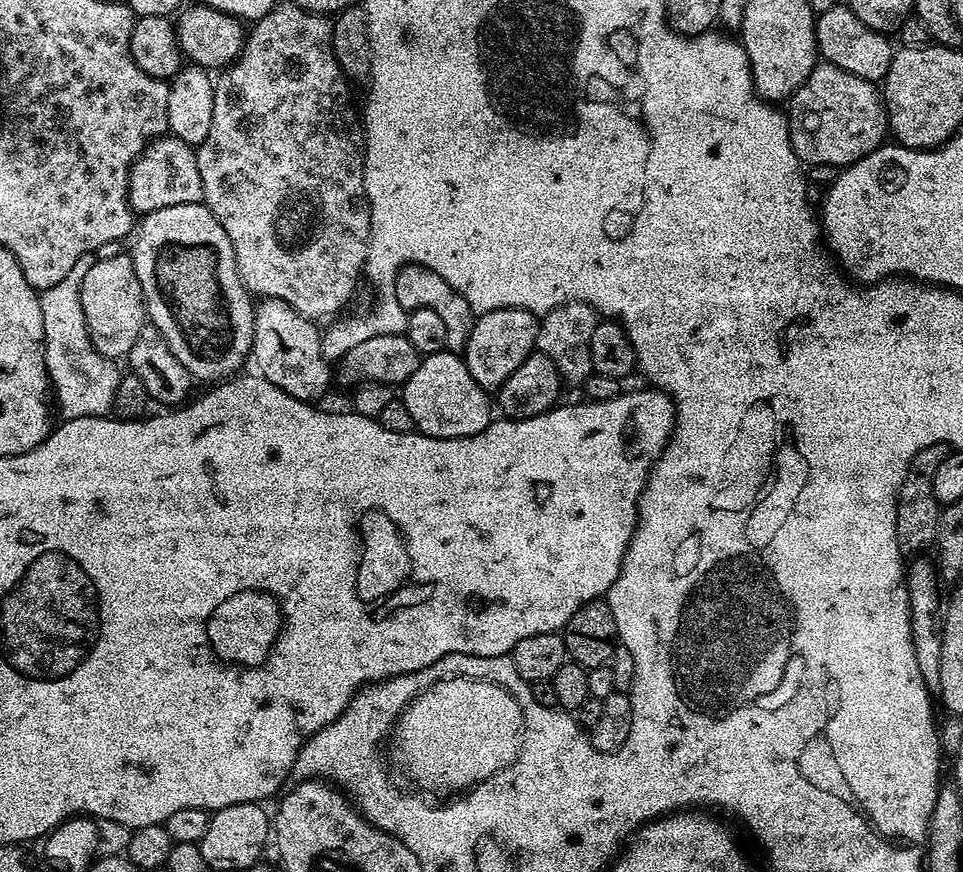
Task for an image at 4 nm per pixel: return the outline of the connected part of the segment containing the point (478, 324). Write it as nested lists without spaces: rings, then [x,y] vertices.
[[[499,308],[479,313],[473,319],[470,338],[462,353],[470,374],[474,374],[474,382],[489,390],[500,388],[506,378],[510,378],[510,374],[532,355],[539,328],[537,313],[524,308]]]

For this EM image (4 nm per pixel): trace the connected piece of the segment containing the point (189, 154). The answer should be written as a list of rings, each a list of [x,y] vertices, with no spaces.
[[[165,134],[149,143],[132,164],[128,175],[128,205],[133,213],[157,212],[166,206],[186,206],[203,201],[202,174],[198,174],[198,162],[193,145]]]

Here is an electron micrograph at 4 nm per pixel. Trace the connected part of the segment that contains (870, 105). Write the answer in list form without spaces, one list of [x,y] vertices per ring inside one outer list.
[[[827,62],[817,63],[806,82],[802,82],[802,86],[798,86],[798,90],[787,101],[786,119],[792,149],[801,165],[825,164],[828,168],[836,168],[835,170],[843,169],[862,157],[869,156],[875,148],[885,143],[890,132],[888,110],[884,107],[881,89],[873,81],[858,78]]]

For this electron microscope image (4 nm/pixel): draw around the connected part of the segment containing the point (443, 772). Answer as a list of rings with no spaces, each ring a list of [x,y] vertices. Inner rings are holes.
[[[453,675],[429,685],[403,712],[390,733],[392,756],[425,793],[460,794],[501,772],[520,753],[524,711],[502,686]]]

